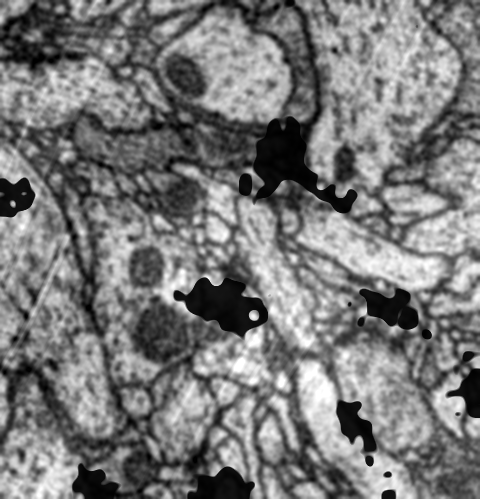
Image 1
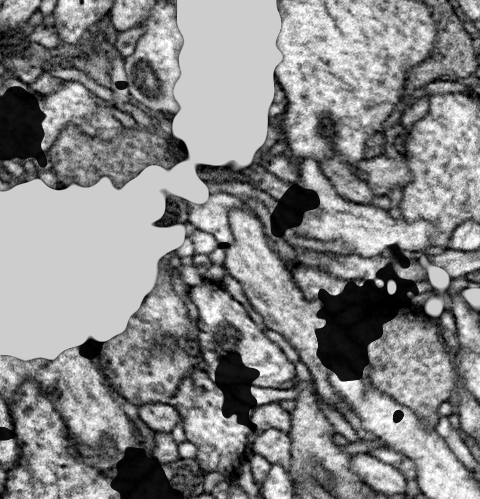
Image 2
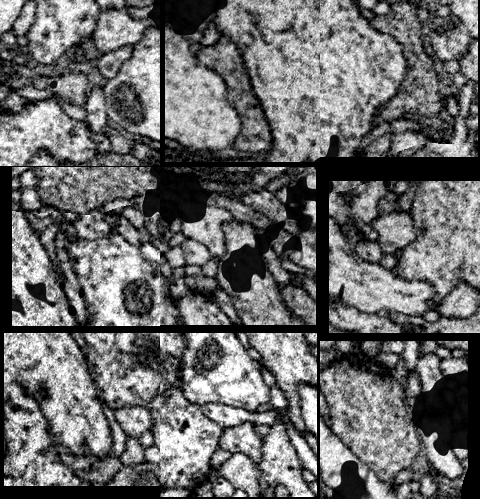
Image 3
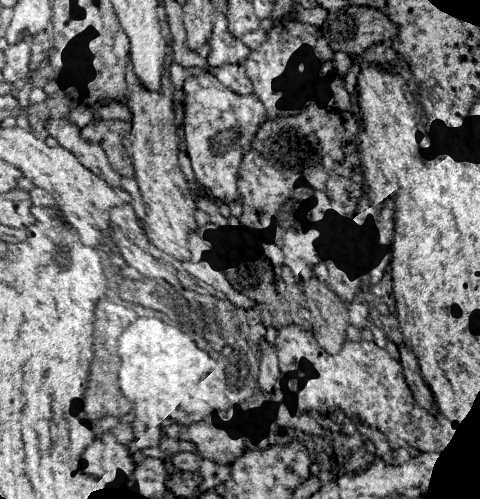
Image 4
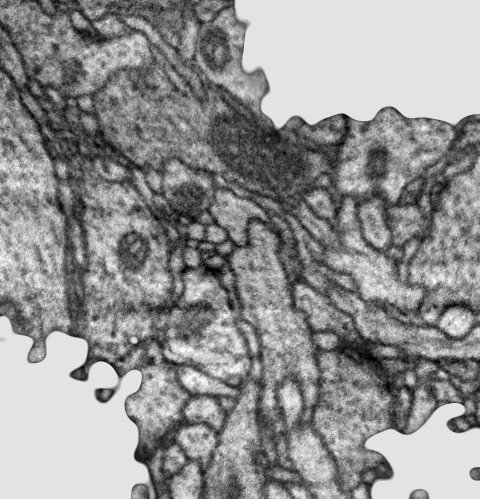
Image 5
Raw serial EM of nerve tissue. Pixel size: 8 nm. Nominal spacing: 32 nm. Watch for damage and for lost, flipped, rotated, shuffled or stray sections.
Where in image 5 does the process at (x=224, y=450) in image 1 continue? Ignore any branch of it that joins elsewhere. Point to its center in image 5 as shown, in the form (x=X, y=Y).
(x=200, y=442)

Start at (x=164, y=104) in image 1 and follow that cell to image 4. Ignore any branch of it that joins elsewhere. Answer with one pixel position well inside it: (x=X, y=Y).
(x=266, y=379)

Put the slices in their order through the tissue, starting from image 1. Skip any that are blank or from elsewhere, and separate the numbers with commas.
1, 4, 3, 2, 5

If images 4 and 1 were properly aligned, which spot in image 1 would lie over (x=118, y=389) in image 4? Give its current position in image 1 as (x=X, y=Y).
(x=275, y=36)

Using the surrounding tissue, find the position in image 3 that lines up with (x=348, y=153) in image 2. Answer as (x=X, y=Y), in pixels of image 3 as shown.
(x=362, y=211)

